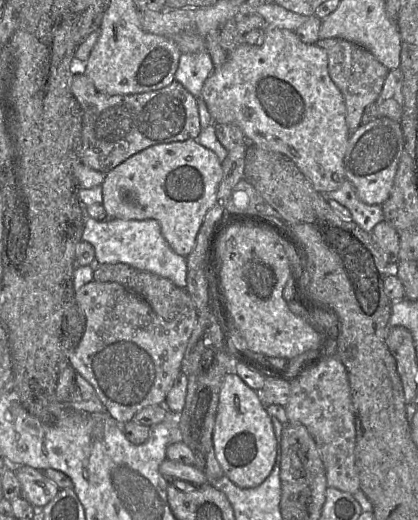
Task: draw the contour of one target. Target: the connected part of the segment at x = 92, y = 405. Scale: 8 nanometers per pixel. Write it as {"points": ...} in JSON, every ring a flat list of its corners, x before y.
{"points":[[69,363,59,374,56,397,73,410,87,413,106,411,94,388]]}

